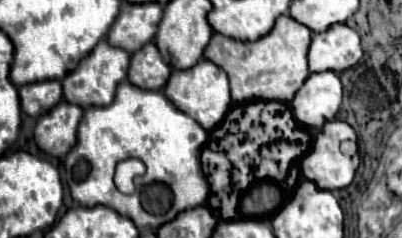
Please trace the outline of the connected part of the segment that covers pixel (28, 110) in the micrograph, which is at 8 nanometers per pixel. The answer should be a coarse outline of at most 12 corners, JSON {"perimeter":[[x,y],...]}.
{"perimeter":[[60,81],[22,85],[22,111],[38,117],[62,101]]}

